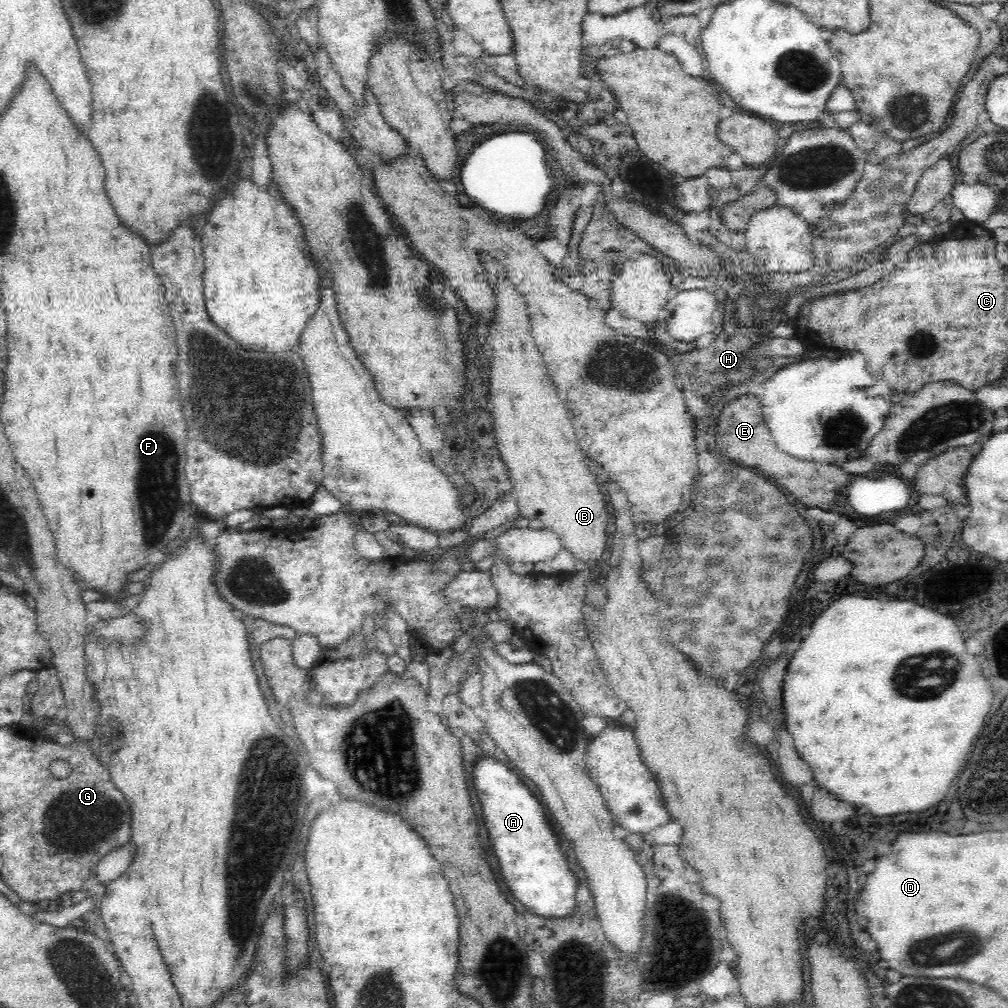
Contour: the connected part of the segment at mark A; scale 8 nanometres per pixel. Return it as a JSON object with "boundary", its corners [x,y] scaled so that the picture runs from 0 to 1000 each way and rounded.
{"boundary":[[[480,750],[472,758],[467,783],[473,785],[478,798],[480,819],[483,821],[490,847],[493,849],[496,865],[508,887],[518,896],[525,905],[538,911],[564,911],[573,905],[572,883],[575,875],[570,863],[563,858],[562,846],[556,843],[556,833],[548,822],[548,815],[540,806],[536,794],[528,788],[514,769],[500,756],[492,756],[486,750]]]}

